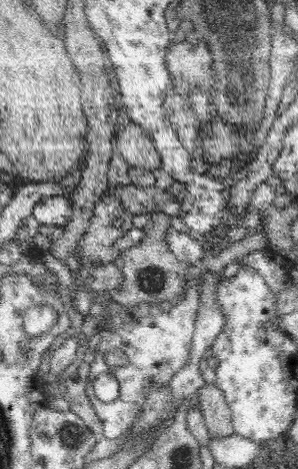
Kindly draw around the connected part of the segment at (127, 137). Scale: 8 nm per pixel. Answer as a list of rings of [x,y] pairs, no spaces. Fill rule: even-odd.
[[[134,122],[121,126],[115,133],[117,147],[130,167],[147,171],[161,168],[161,156],[149,134]]]

